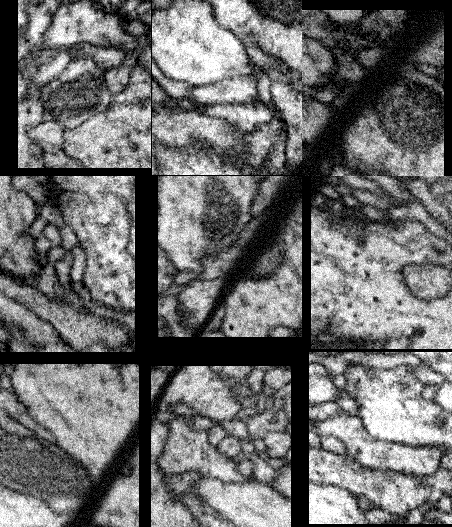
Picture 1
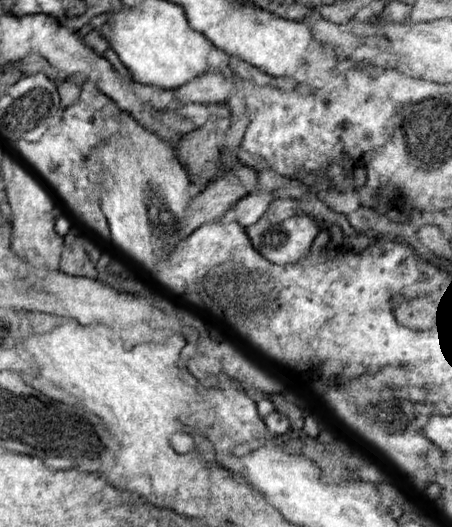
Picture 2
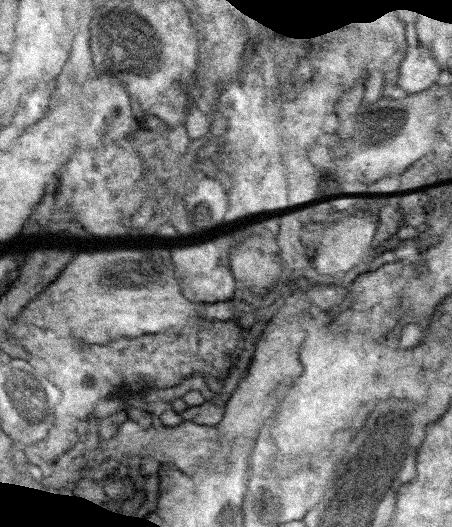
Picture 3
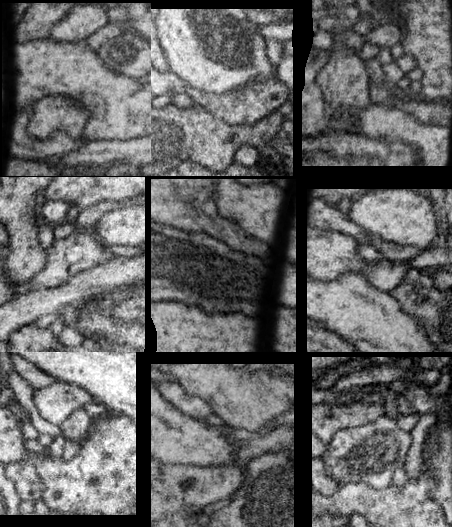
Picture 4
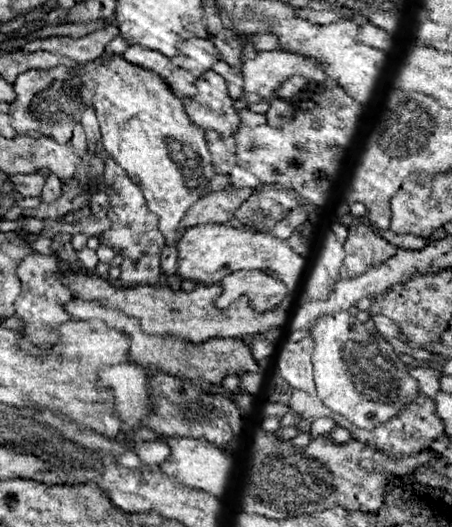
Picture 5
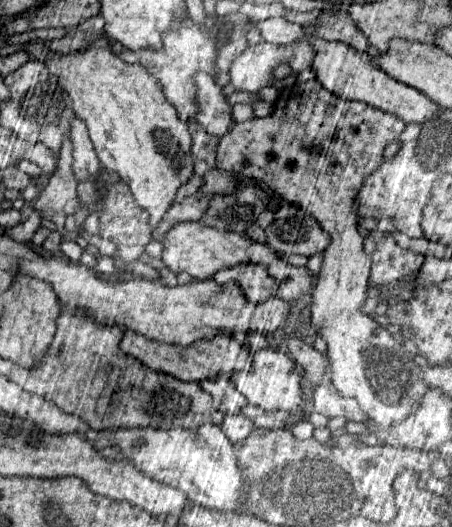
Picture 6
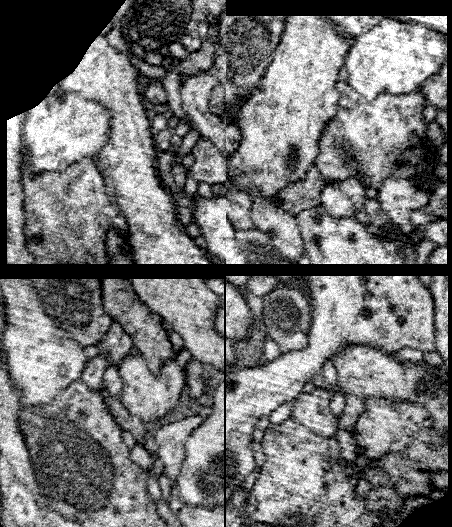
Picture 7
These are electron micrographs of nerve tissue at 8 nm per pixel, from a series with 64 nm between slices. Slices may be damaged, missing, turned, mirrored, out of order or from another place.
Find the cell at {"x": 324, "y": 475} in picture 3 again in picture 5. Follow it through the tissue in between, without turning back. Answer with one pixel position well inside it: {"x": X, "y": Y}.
{"x": 66, "y": 383}

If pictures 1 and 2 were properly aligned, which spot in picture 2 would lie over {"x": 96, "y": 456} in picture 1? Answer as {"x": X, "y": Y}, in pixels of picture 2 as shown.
{"x": 104, "y": 411}

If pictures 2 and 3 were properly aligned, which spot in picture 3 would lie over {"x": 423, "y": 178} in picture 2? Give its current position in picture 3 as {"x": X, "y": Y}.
{"x": 166, "y": 57}

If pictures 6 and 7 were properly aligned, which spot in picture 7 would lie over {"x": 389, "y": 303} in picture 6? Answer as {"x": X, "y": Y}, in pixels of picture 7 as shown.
{"x": 278, "y": 434}

